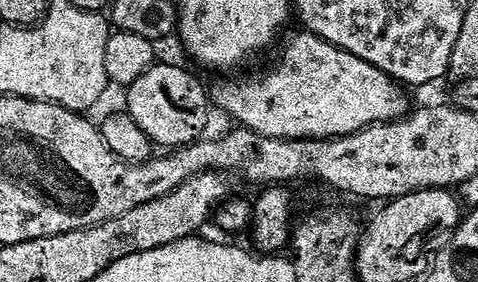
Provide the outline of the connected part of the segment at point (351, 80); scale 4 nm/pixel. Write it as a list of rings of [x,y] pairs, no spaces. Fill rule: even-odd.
[[[300,32],[285,46],[281,63],[270,74],[262,78],[241,78],[238,82],[225,82],[215,94],[215,102],[222,106],[238,127],[254,130],[259,136],[288,138],[290,140],[328,140],[357,134],[376,122],[396,122],[410,113],[409,98],[404,89],[379,68],[351,56],[351,52],[340,50],[323,40],[318,34]]]

